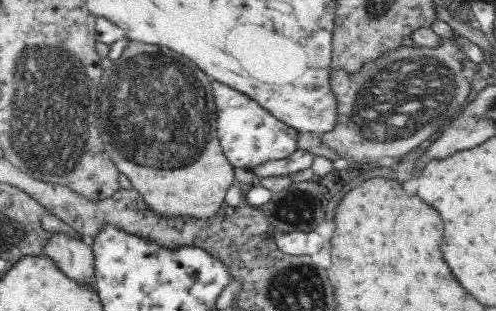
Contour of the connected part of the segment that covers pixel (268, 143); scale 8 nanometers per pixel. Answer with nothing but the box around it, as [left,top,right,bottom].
[212,80,299,169]

